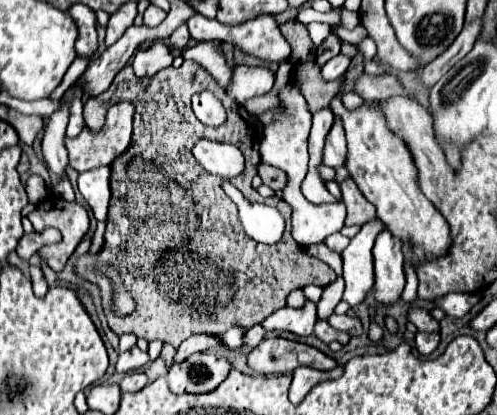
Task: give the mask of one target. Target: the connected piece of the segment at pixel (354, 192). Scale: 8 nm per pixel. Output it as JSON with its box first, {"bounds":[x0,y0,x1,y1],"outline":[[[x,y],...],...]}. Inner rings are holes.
{"bounds":[340,180,376,226],"outline":[[[344,180],[340,182],[342,194],[344,194],[344,204],[348,208],[348,218],[346,218],[346,226],[362,226],[370,220],[376,218],[376,208],[372,202],[368,202],[364,198],[364,194],[360,192],[360,188],[354,184],[354,180]]]}

